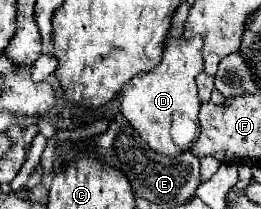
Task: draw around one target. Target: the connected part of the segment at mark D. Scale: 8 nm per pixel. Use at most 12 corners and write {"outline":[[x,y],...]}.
{"outline":[[166,38],[122,88],[122,114],[158,154],[198,138],[202,40]]}

